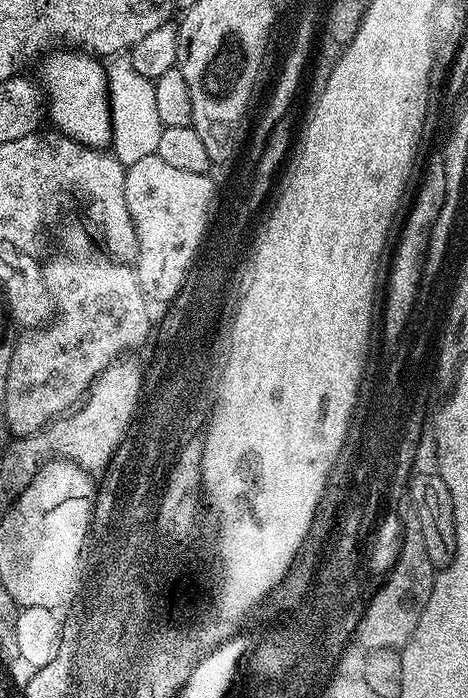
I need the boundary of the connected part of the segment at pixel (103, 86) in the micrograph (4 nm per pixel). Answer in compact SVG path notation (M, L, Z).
M57 50L47 57L42 87L47 96L46 112L65 135L91 148L107 149L112 143L112 103L108 100L108 68L95 55L83 50Z

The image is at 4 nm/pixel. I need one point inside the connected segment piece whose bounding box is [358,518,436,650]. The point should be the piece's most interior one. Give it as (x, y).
(391, 616)

